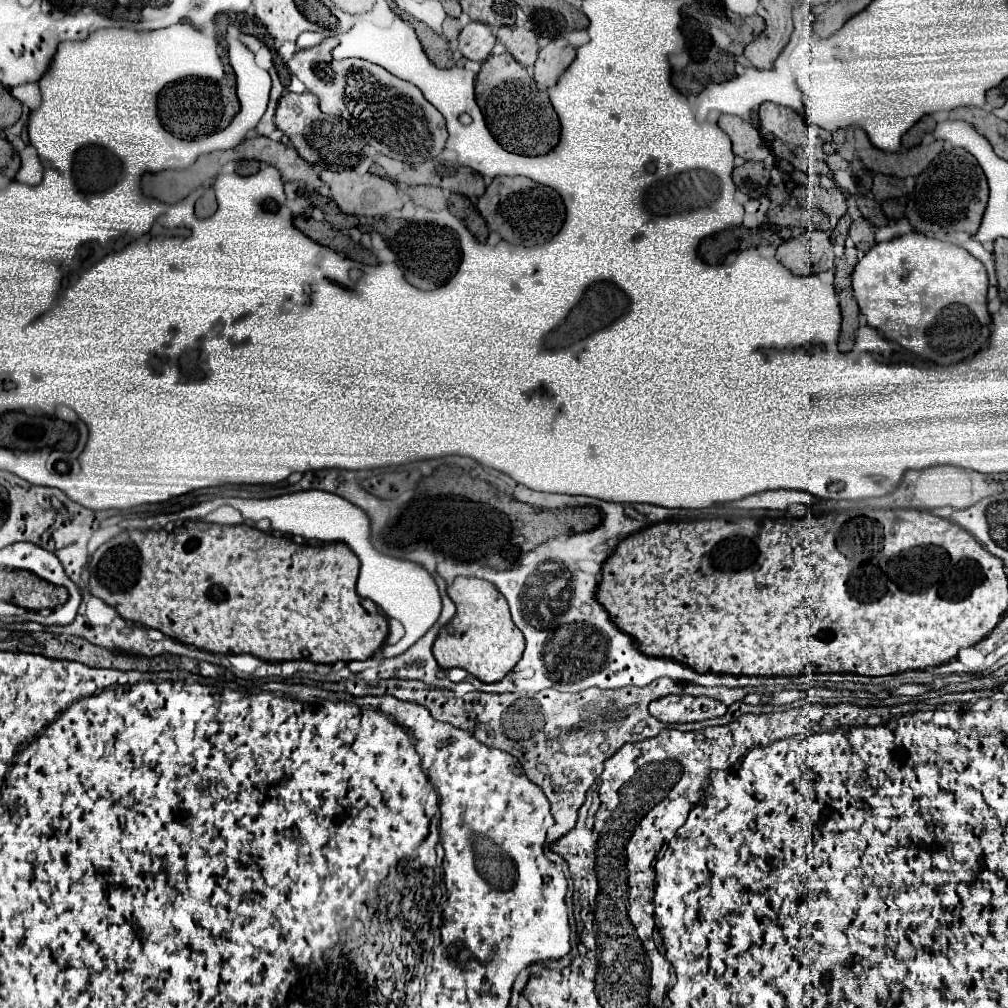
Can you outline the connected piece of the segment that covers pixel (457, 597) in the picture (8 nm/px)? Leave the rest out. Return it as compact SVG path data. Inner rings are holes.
M457 577L447 593L457 605L457 615L441 629L433 645L437 663L443 669L461 667L483 683L501 681L517 665L517 659L521 659L521 651L525 649L525 637L511 619L507 599L493 583L473 577Z

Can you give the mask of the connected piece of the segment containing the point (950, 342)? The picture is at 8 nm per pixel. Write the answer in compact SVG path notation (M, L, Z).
M911 231L897 239L875 243L853 271L853 291L867 325L881 331L889 341L941 365L959 363L987 345L991 315L987 311L987 271L979 259L965 249L943 243L939 239L925 237L923 233Z

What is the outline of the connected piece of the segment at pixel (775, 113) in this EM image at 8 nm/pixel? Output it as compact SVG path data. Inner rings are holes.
M763 103L759 115L761 115L761 129L773 133L787 145L801 145L809 131L805 117L801 117L797 111L789 111L787 107L775 103Z

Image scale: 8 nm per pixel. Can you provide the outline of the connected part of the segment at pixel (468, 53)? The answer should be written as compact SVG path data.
M471 21L469 25L465 25L459 35L459 51L467 59L479 61L479 63L483 63L489 57L495 43L497 39L493 31L485 23L479 23L479 21Z

